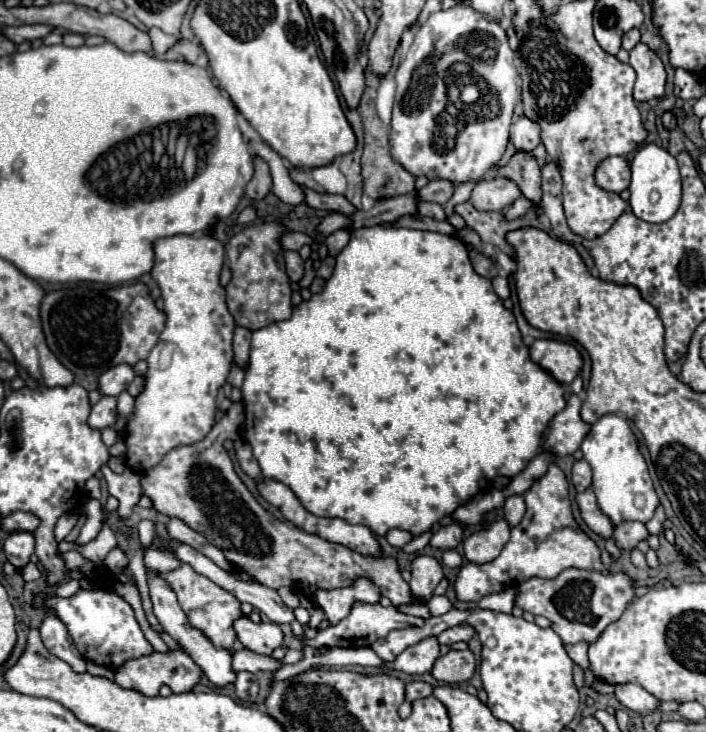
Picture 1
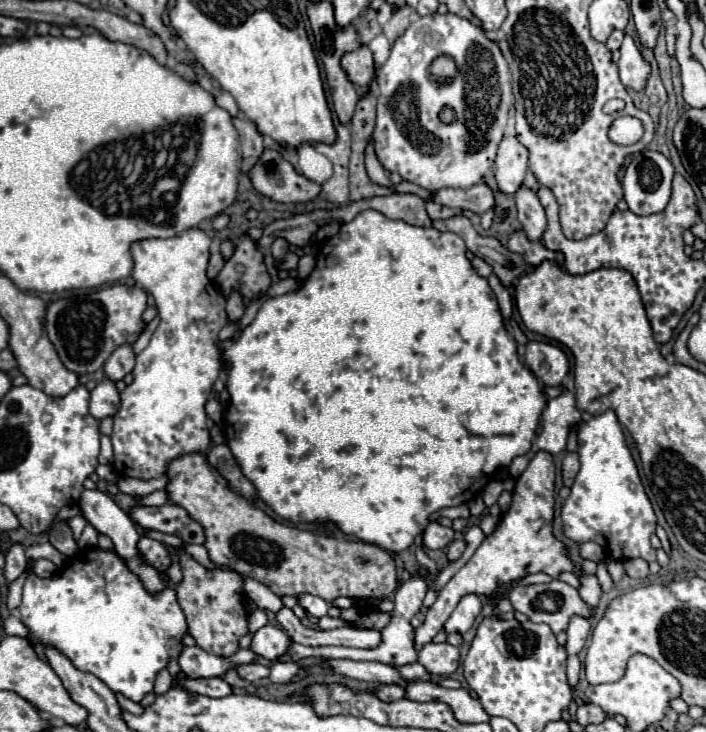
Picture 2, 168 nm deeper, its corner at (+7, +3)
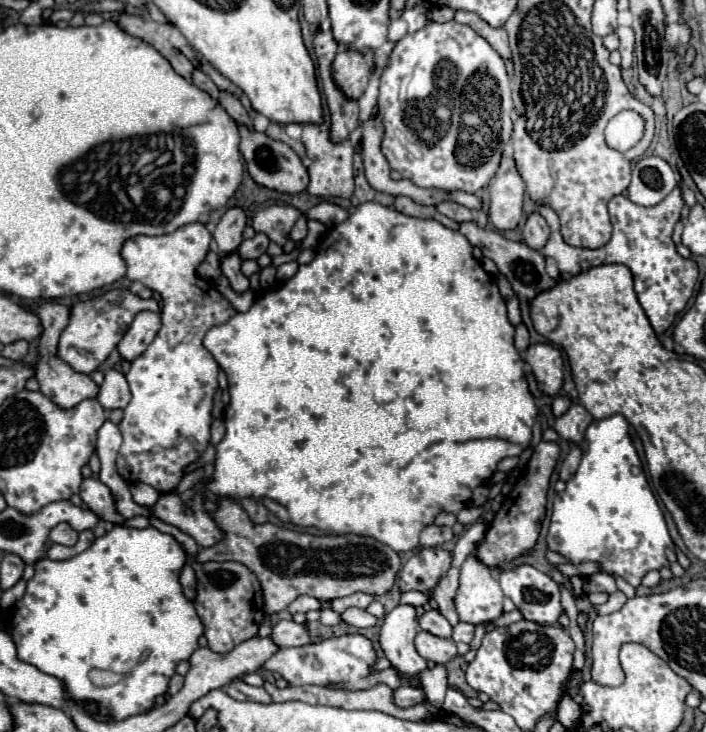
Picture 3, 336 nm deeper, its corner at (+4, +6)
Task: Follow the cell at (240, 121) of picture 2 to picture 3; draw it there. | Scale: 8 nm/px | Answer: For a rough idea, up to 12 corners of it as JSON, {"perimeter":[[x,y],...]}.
{"perimeter":[[221,92],[221,106],[247,128],[253,120],[243,104],[229,92]]}

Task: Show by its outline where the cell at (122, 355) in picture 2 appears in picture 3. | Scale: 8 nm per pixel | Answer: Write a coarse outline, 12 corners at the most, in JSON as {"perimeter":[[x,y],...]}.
{"perimeter":[[139,312],[119,342],[123,360],[133,362],[161,328],[157,312]]}

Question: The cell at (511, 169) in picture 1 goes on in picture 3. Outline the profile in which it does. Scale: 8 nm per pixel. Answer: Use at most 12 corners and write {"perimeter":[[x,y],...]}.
{"perimeter":[[539,212],[529,214],[523,228],[525,244],[541,250],[549,226]]}

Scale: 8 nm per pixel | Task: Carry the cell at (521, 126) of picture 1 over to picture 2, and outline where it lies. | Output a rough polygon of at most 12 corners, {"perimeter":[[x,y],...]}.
{"perimeter":[[504,137],[494,173],[498,189],[514,195],[528,169],[528,149]]}

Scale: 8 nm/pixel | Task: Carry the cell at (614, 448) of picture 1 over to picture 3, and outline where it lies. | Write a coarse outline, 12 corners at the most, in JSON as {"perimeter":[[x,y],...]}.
{"perimeter":[[621,414],[593,420],[551,550],[639,586],[673,542]]}

